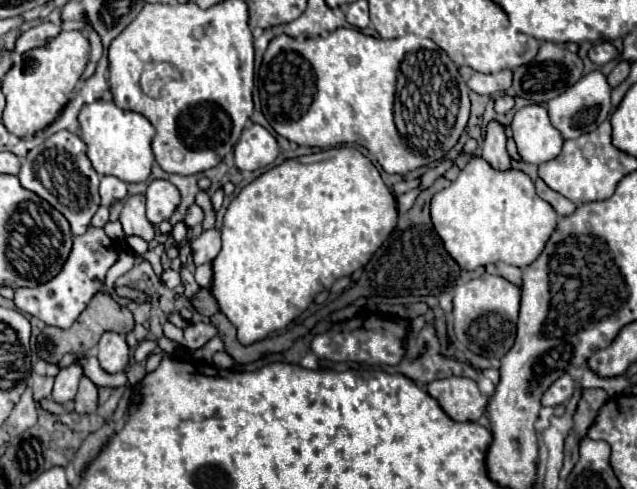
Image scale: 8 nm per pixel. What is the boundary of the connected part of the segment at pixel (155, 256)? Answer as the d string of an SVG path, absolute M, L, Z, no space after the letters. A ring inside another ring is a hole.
M156 245L156 249L150 249L150 251L146 251L146 253L142 255L144 259L148 259L148 261L152 263L152 267L154 267L154 271L156 271L158 277L162 275L162 263L160 263L162 253L164 253L164 245Z

